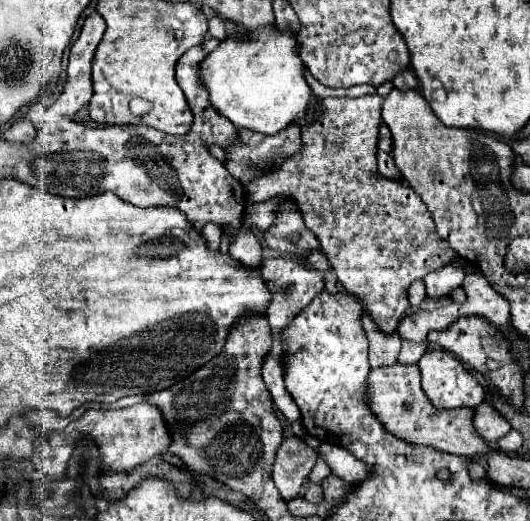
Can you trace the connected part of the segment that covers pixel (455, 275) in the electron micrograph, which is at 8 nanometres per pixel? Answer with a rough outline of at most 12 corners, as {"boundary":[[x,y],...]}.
{"boundary":[[456,262],[432,270],[424,278],[430,298],[448,296],[462,286],[466,274]]}

